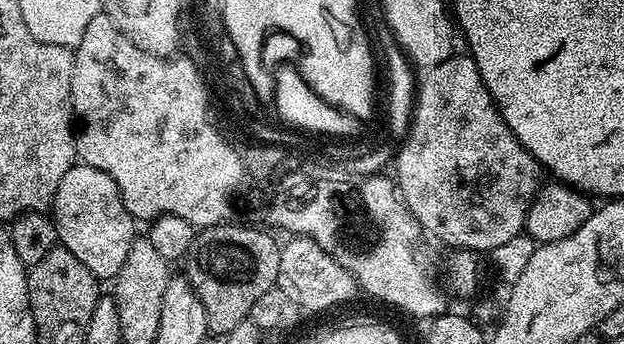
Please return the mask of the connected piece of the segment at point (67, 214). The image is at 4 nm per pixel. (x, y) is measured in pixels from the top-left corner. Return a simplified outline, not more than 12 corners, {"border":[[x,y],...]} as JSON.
{"border":[[114,178],[58,182],[57,241],[104,282],[138,239]]}

